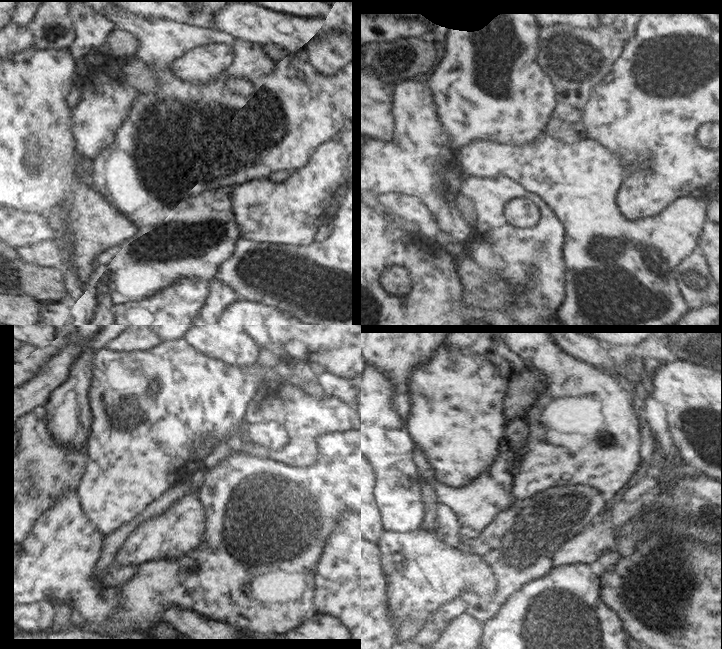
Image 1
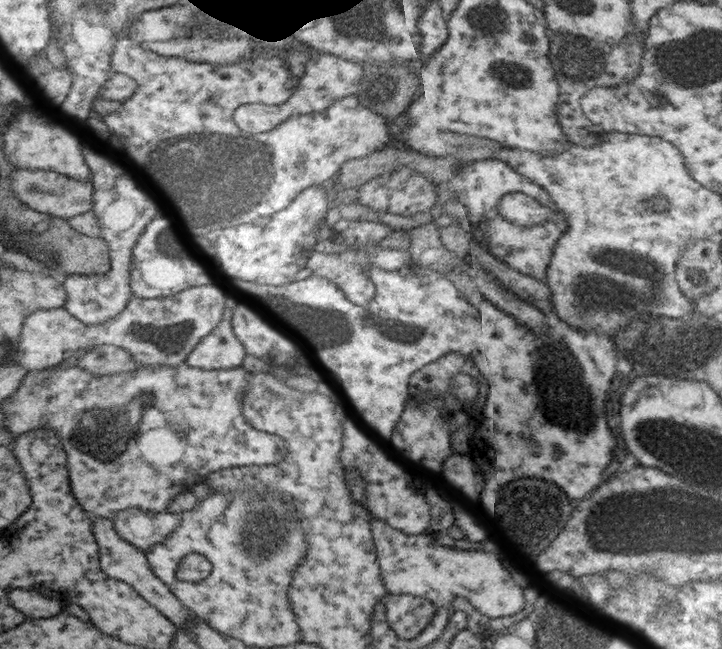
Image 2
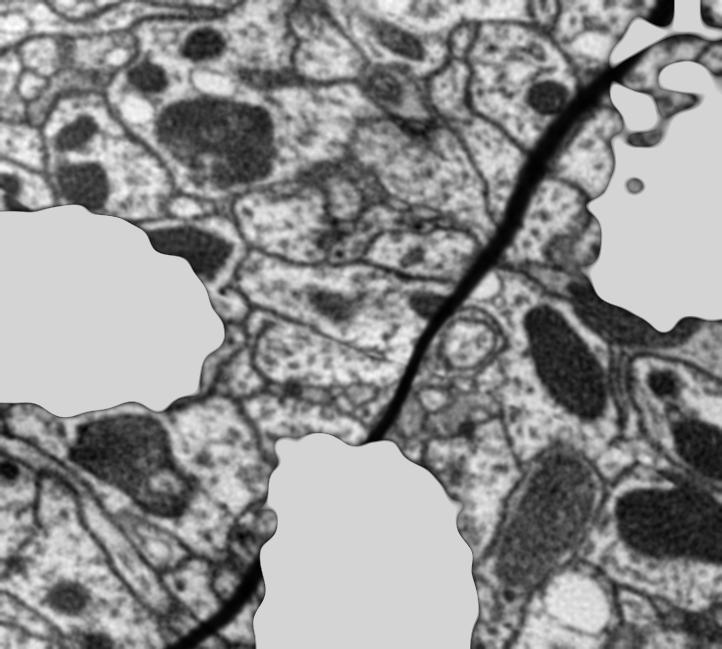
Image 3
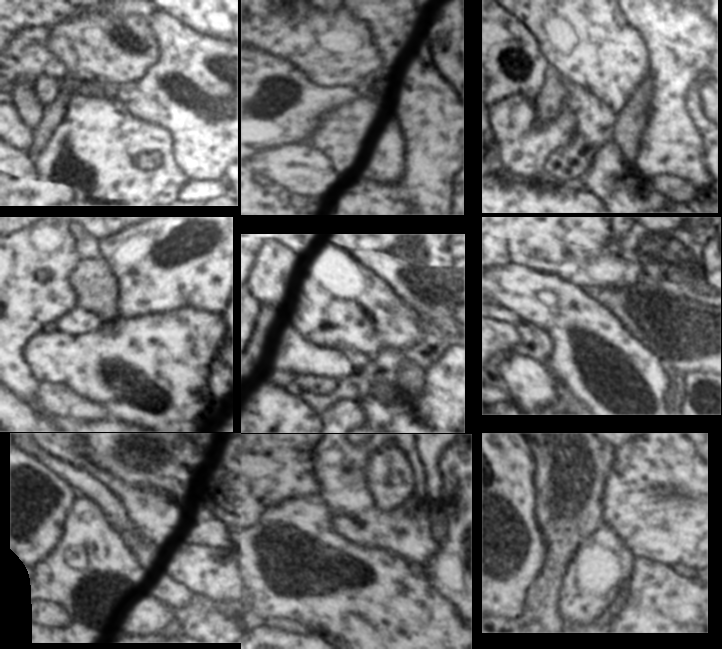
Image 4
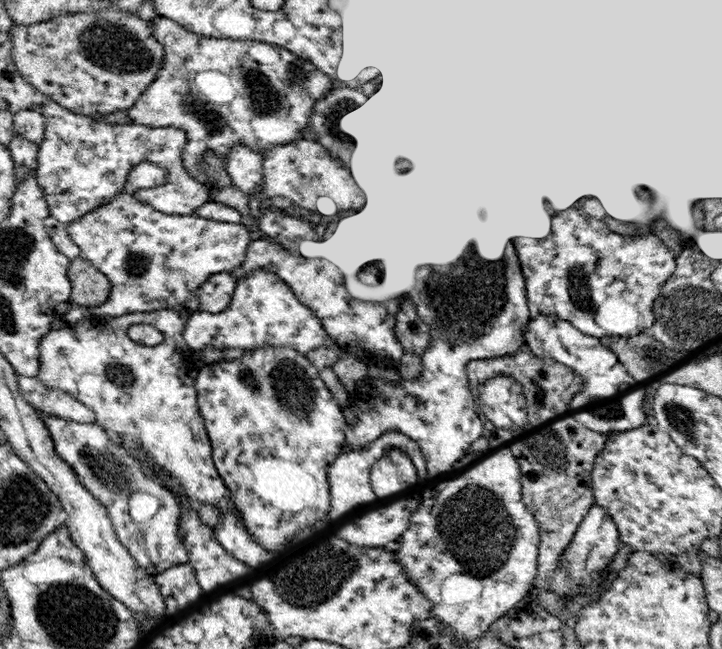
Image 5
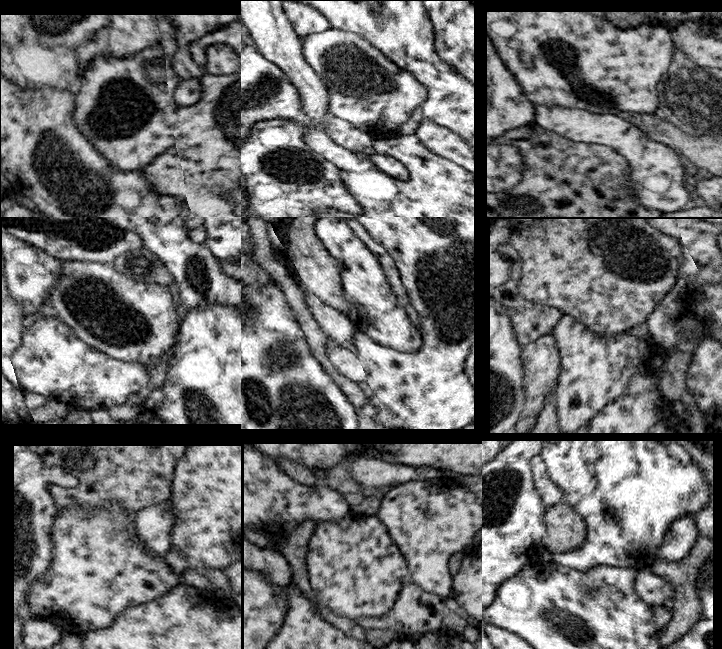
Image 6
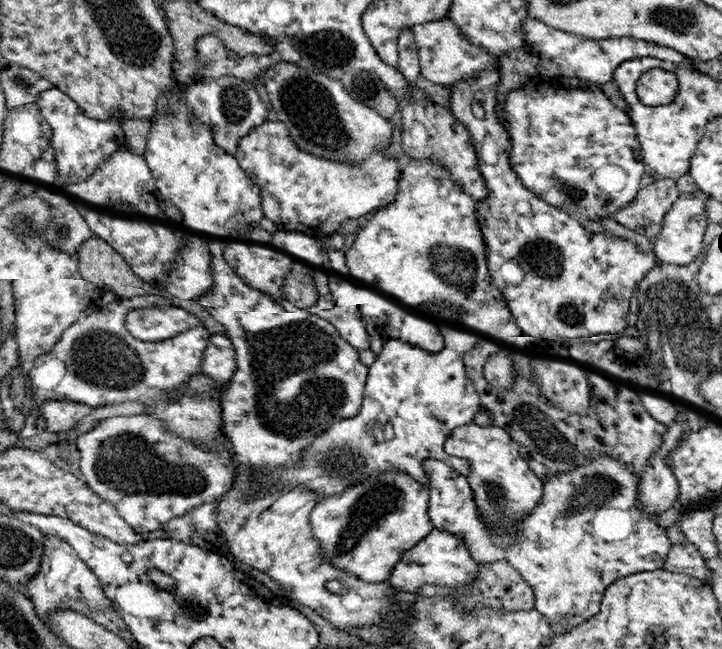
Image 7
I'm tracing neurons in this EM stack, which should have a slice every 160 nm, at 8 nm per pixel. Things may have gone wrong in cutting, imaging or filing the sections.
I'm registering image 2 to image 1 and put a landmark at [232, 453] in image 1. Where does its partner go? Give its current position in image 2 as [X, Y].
[226, 466]

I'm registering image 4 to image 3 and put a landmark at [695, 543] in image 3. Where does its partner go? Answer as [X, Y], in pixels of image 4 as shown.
[697, 513]

